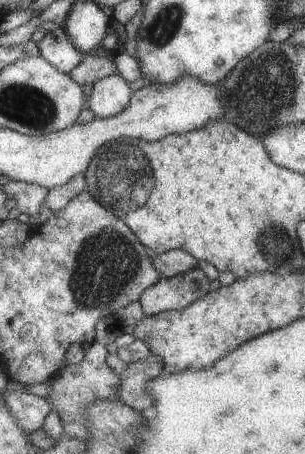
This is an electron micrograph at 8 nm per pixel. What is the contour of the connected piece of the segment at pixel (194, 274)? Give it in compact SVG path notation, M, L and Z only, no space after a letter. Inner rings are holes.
M194 267L184 275L172 278L163 276L158 283L143 293L139 303L147 317L172 309L182 310L201 299L208 290L210 286L206 274L200 267Z

